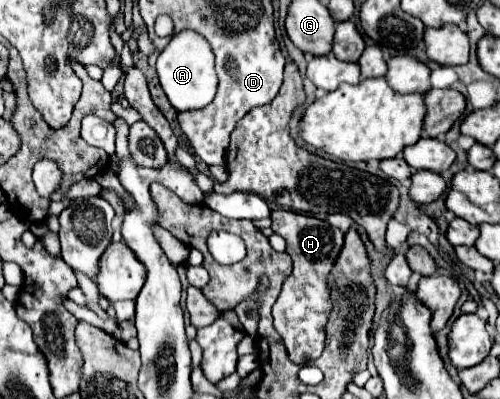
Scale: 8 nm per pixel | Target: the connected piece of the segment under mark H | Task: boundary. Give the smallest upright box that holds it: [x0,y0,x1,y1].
[271,209,343,365]

